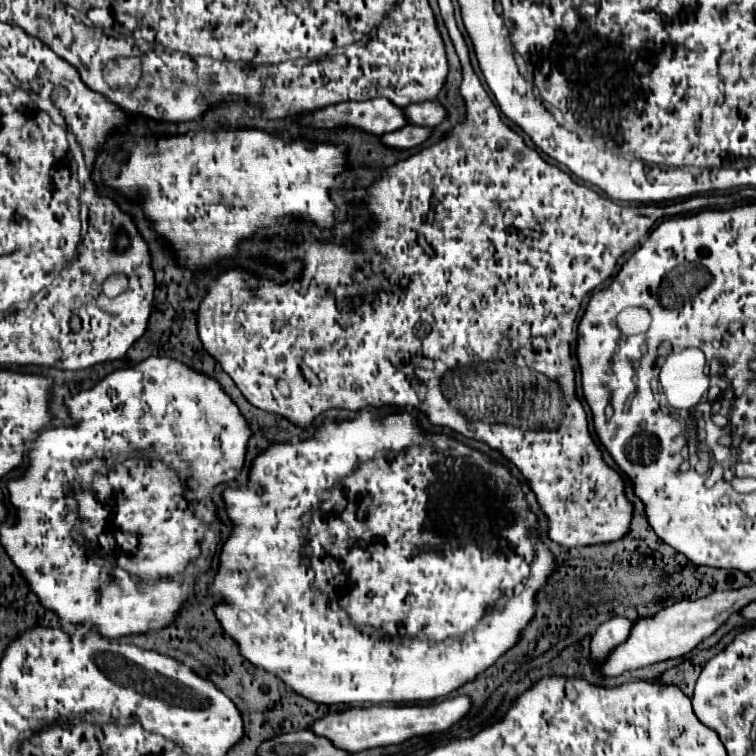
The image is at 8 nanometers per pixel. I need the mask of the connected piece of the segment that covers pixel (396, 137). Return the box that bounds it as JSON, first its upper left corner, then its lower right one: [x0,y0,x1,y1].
[382,124,432,150]

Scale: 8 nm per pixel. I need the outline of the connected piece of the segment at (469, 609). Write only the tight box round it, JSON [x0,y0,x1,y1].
[210,408,557,706]

